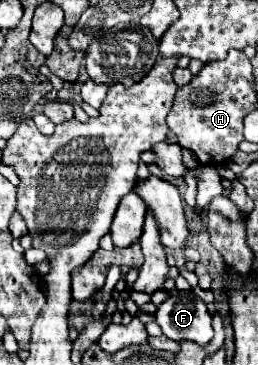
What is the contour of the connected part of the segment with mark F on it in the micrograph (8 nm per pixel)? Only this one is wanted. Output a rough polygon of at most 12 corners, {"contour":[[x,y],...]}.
{"contour":[[192,295],[158,305],[154,321],[174,341],[214,337],[206,305]]}

